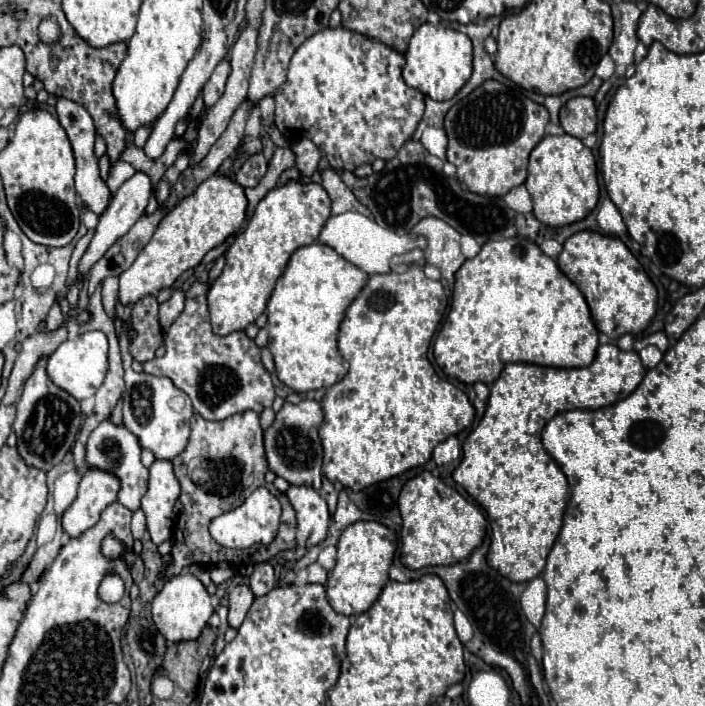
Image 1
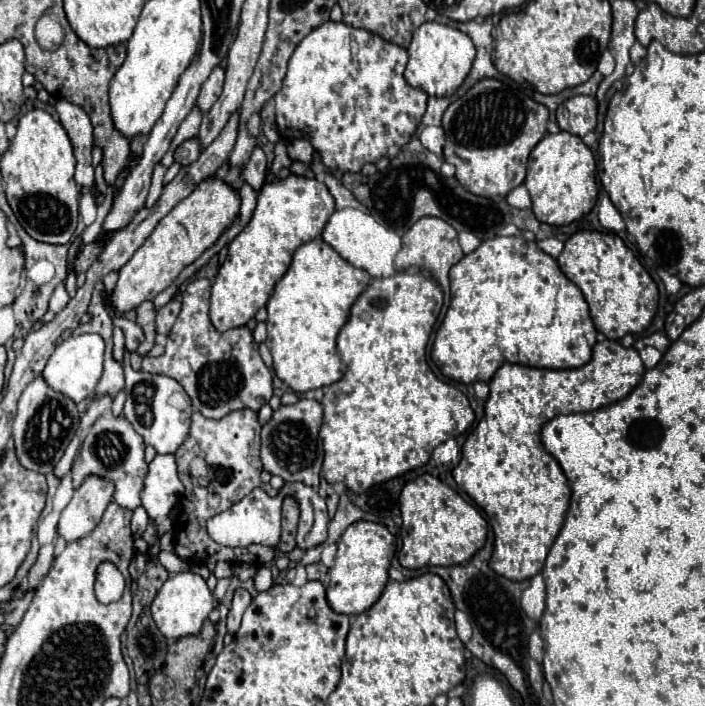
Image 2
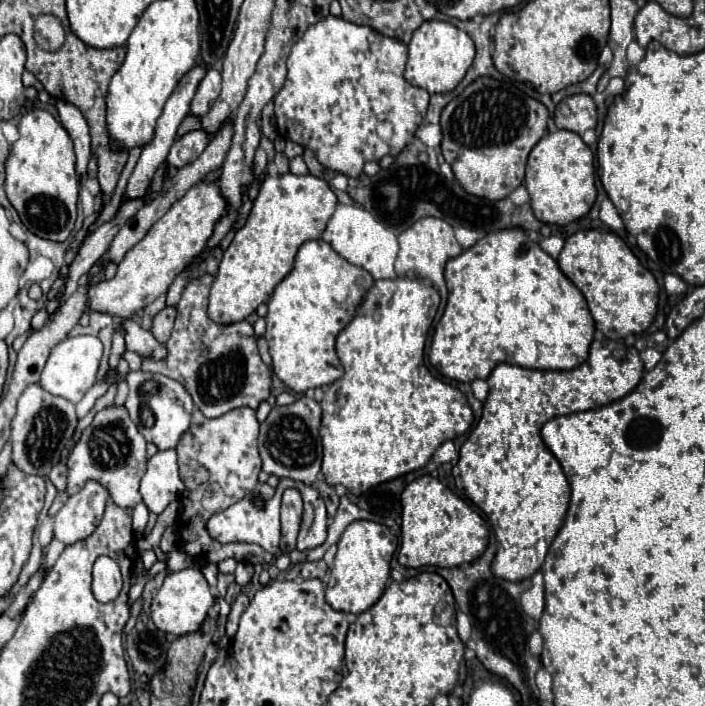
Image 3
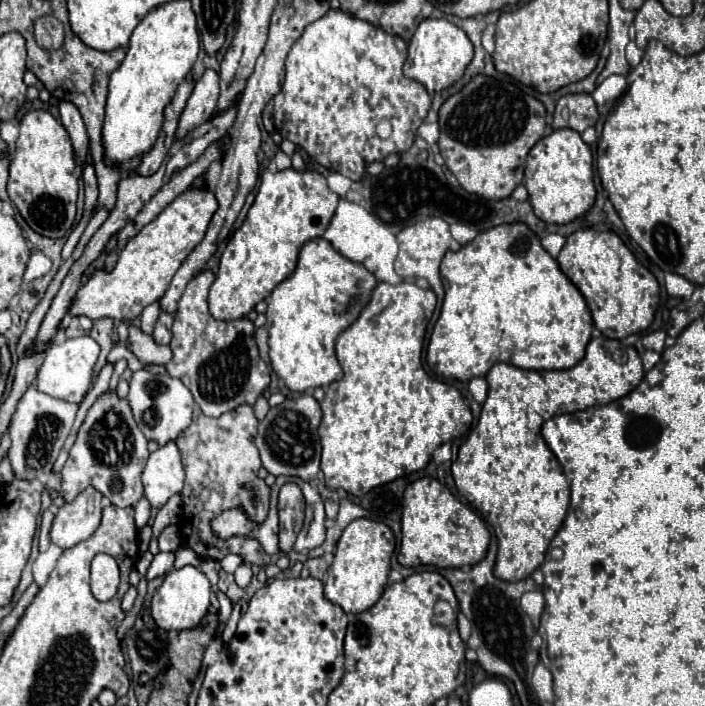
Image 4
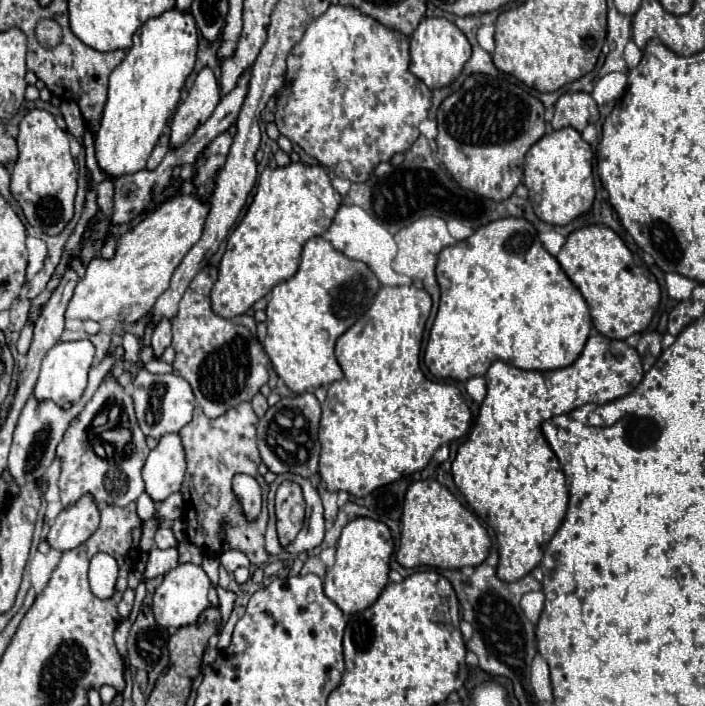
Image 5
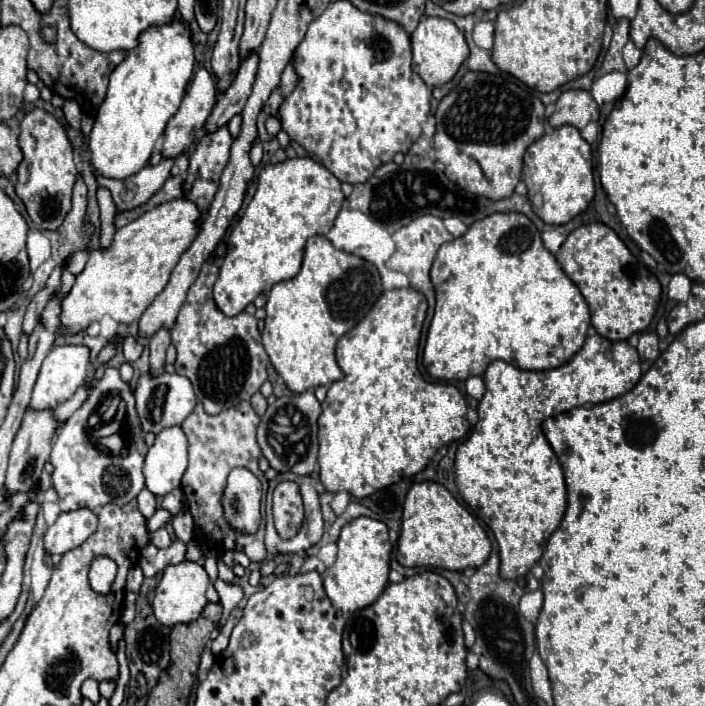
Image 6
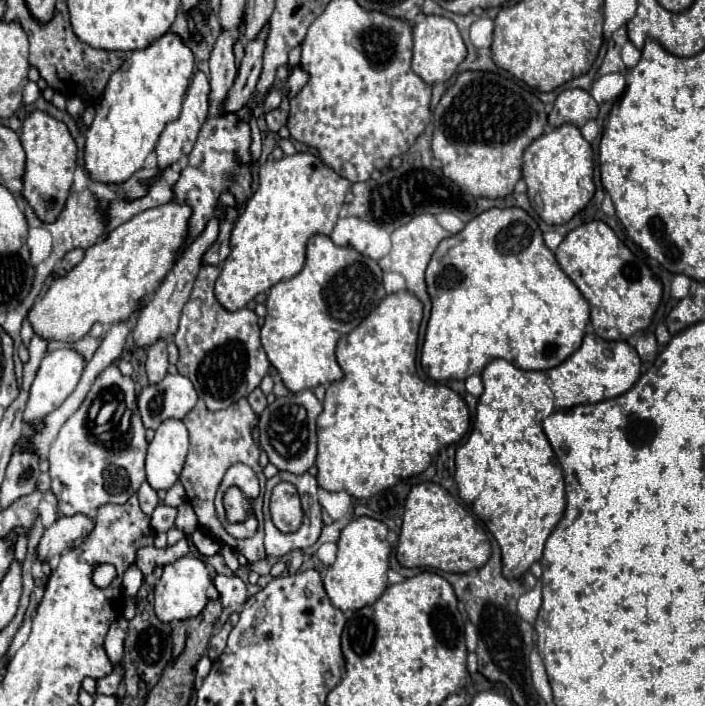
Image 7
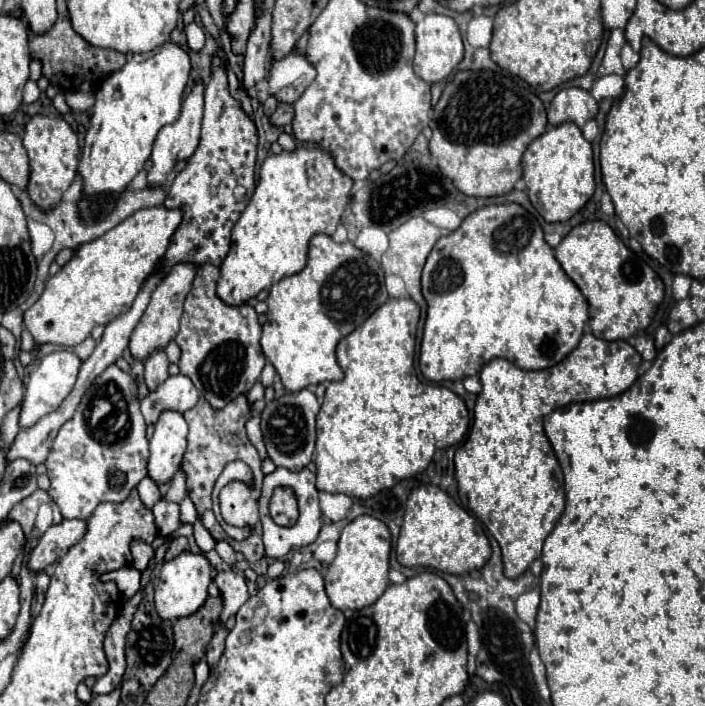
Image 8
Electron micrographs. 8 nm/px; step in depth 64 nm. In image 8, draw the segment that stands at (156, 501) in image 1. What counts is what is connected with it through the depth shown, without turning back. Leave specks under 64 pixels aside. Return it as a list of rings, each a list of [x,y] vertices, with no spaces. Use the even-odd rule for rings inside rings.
[[[164,412],[150,440],[148,476],[160,486],[174,478],[186,452],[188,426],[180,412]]]

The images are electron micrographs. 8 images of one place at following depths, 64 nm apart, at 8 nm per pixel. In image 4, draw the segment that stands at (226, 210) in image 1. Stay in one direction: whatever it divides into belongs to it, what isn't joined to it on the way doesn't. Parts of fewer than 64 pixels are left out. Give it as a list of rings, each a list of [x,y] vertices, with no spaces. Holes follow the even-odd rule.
[[[208,188],[186,190],[184,194],[180,194],[154,222],[144,226],[142,232],[134,236],[124,250],[120,250],[116,268],[112,272],[100,270],[92,278],[88,278],[84,286],[80,286],[70,314],[88,316],[92,320],[116,318],[124,322],[138,318],[148,304],[164,296],[176,270],[196,248],[196,244],[200,244],[200,240],[206,236],[208,224],[216,214],[216,208],[218,200]]]

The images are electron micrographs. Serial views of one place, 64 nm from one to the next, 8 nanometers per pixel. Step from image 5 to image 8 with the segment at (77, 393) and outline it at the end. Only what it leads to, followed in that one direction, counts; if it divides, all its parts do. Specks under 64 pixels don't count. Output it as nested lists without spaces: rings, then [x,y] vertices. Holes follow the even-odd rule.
[[[70,350],[52,352],[52,354],[44,356],[40,360],[38,368],[30,374],[28,384],[26,384],[26,394],[24,394],[22,412],[20,412],[20,428],[34,426],[42,416],[54,412],[62,404],[62,400],[72,392],[72,388],[76,384],[76,376],[80,372],[80,364],[82,364],[82,360]]]

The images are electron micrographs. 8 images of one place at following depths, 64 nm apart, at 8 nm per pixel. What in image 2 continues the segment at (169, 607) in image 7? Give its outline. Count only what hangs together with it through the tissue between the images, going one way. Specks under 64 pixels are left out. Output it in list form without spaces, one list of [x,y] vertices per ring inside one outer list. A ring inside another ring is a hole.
[[[184,570],[178,574],[170,574],[170,578],[164,582],[160,592],[156,594],[152,602],[152,618],[160,632],[170,640],[180,640],[184,636],[196,636],[208,618],[208,614],[214,608],[214,598],[204,582],[202,576]]]

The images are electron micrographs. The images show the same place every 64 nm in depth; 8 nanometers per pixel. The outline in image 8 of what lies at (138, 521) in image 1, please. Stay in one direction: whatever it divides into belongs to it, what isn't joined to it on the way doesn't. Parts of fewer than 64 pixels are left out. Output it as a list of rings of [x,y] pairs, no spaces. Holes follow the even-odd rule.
[[[146,476],[140,484],[138,484],[138,494],[140,494],[140,500],[146,508],[152,508],[158,500],[160,500],[160,492],[158,492],[158,486]]]

